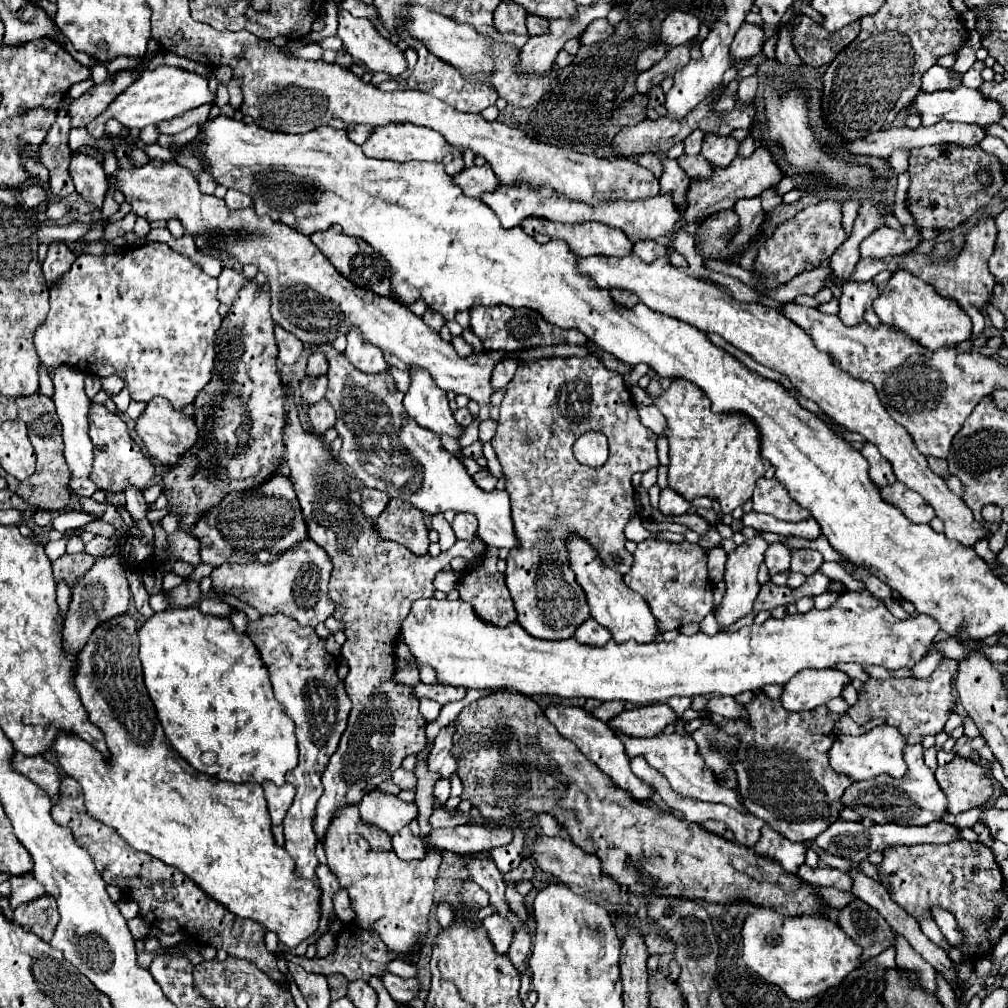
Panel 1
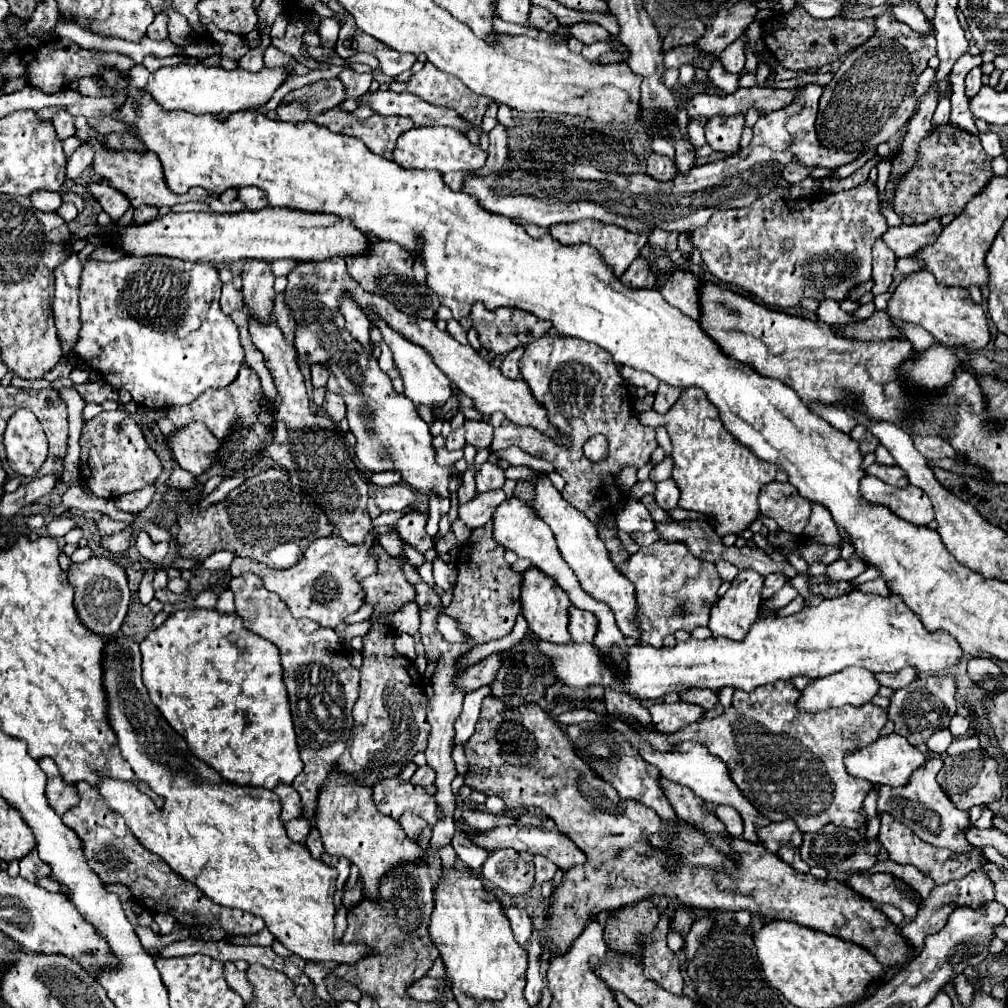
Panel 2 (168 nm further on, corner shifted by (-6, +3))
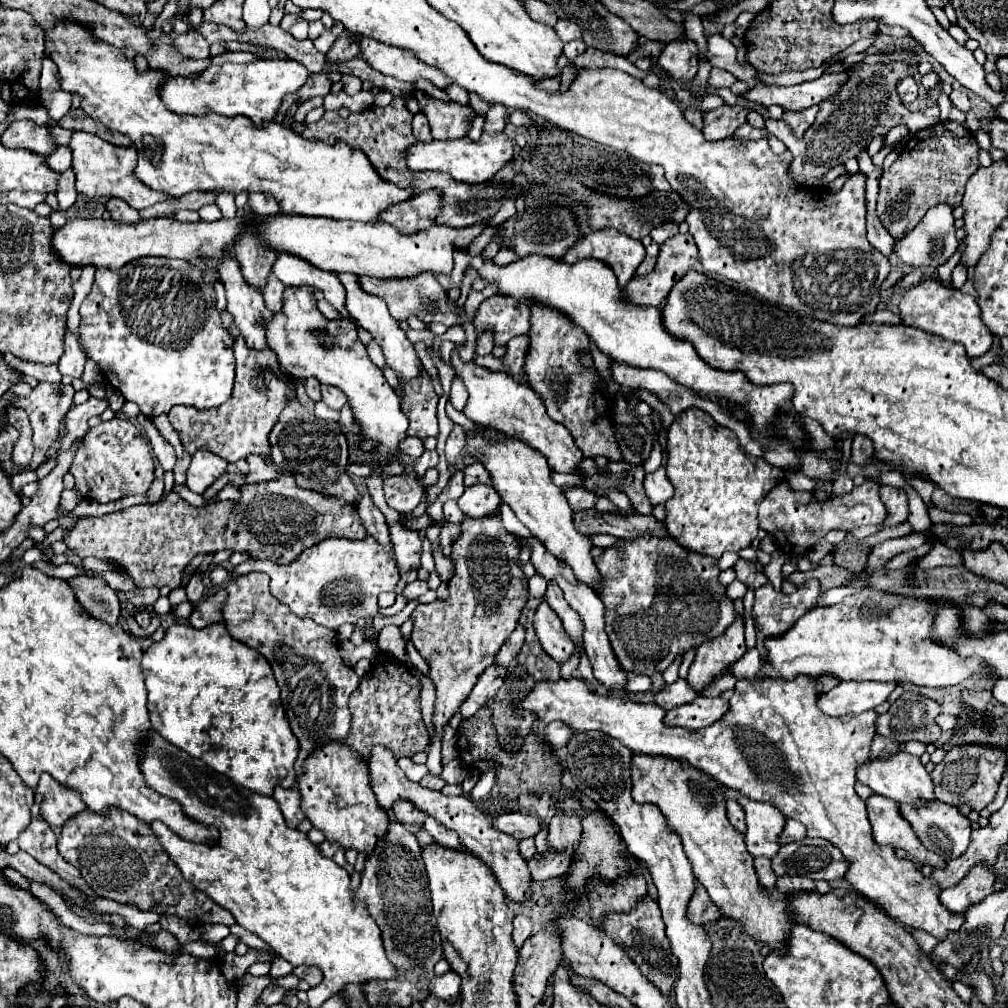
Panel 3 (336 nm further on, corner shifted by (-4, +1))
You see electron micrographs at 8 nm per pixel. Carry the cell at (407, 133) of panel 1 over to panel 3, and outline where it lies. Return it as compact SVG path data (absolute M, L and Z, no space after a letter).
M487 134L473 142L469 136L455 140L431 140L431 142L415 142L407 148L407 166L409 170L439 170L451 174L455 180L463 180L469 184L479 184L489 180L497 170L503 168L513 158L513 142L505 134Z

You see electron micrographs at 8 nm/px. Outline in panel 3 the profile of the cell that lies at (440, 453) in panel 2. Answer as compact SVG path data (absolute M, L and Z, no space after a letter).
M430 468L422 480L417 480L411 474L385 478L383 490L385 490L387 504L397 512L411 512L423 500L425 487L435 484L438 477L438 472Z

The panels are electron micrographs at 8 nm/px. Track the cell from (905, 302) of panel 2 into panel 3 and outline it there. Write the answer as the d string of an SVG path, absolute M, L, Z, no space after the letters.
M931 278L923 280L921 284L909 288L903 294L899 302L899 316L905 326L913 326L929 334L941 336L949 342L963 344L969 358L983 356L991 348L991 342L993 342L989 328L981 320L981 308L977 306L977 300L971 294L963 294L957 288L947 288Z

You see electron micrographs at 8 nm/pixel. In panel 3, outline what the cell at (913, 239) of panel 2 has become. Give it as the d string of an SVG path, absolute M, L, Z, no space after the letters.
M939 204L939 206L933 206L925 216L923 220L909 232L905 234L903 238L895 240L895 246L893 246L893 252L899 256L901 262L913 266L913 268L923 268L923 266L939 266L943 262L947 262L947 258L957 250L959 246L959 240L955 238L955 226L953 226L953 208L947 206L947 204Z

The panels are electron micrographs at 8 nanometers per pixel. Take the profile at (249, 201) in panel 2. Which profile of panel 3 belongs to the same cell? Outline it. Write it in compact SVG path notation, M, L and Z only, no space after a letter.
M249 194L249 208L253 214L277 214L281 208L277 206L277 200L271 194Z

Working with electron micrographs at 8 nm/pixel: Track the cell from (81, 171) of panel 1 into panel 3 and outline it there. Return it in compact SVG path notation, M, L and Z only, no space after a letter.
M109 198L105 208L111 212L111 218L115 222L125 222L125 224L133 224L139 222L139 212L133 210L127 202L121 202L121 198Z

